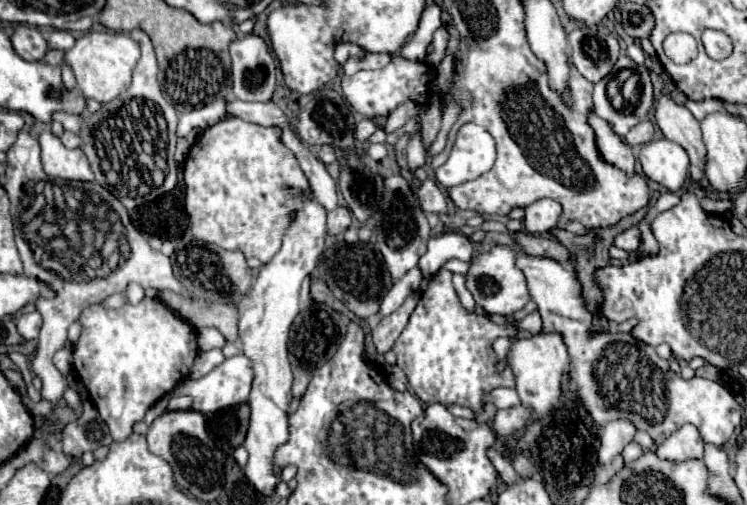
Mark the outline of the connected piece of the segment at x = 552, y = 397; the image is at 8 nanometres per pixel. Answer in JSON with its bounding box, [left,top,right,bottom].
[508,333,568,421]

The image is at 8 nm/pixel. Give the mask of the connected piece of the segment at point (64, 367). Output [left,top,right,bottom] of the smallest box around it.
[54,349,72,375]

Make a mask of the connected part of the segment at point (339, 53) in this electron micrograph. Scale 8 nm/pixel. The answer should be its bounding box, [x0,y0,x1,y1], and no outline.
[334,43,364,65]

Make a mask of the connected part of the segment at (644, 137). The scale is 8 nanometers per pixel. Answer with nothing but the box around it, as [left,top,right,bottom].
[624,121,654,147]

